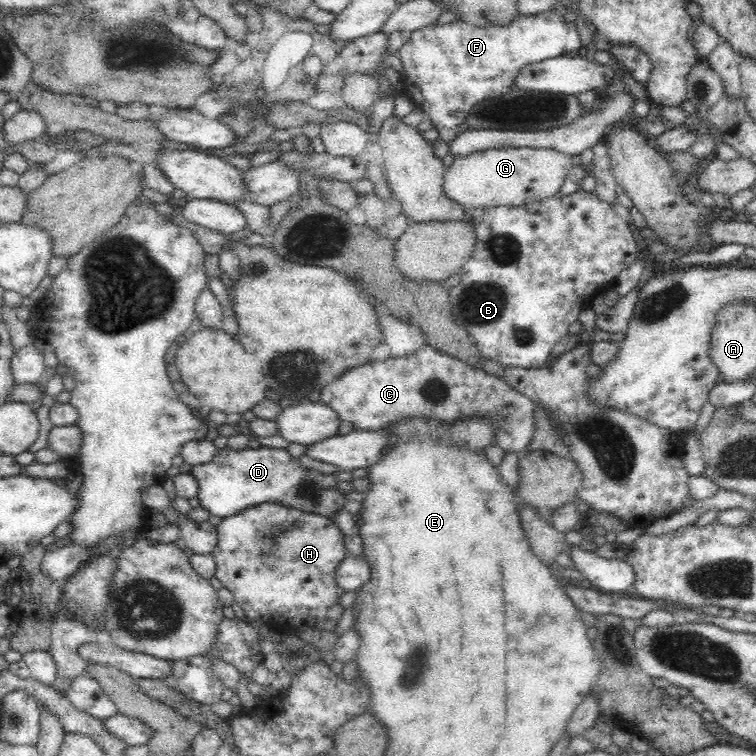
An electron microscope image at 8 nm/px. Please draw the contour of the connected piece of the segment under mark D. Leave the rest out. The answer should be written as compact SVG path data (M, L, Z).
M261 446L236 451L225 447L217 449L210 462L192 465L189 472L198 481L196 497L201 507L222 519L262 503L282 504L329 518L348 500L338 489L336 476L302 467L285 448Z

